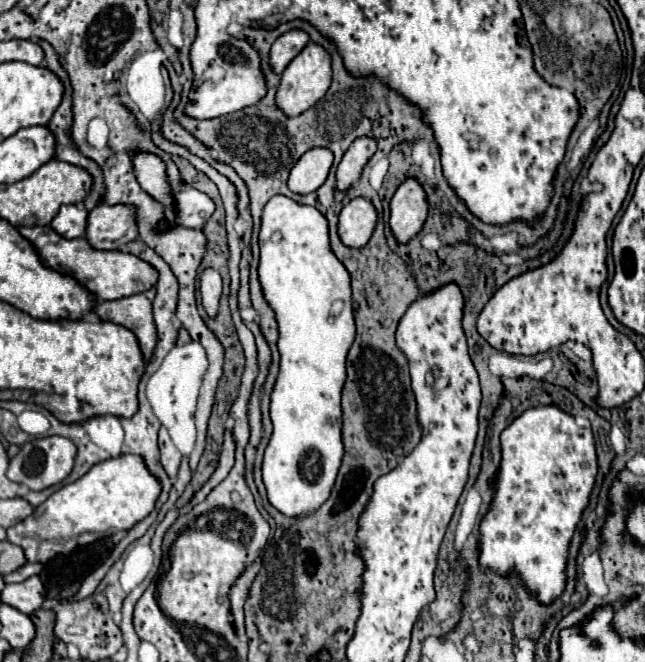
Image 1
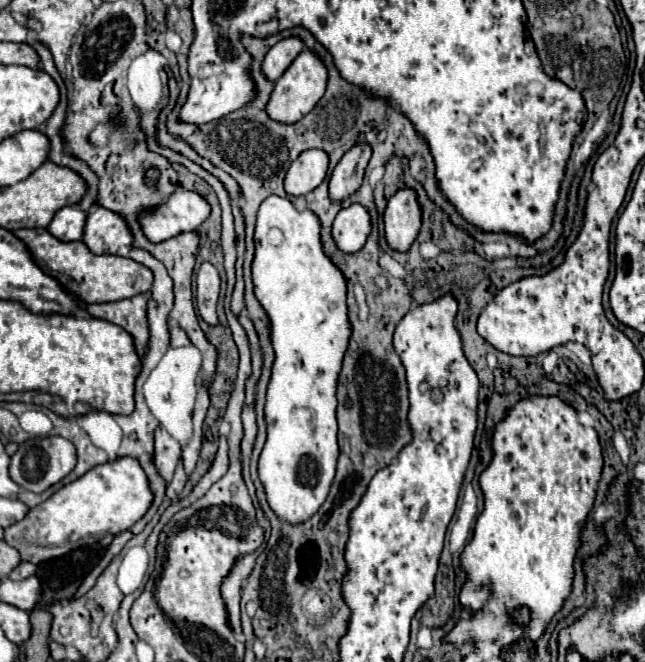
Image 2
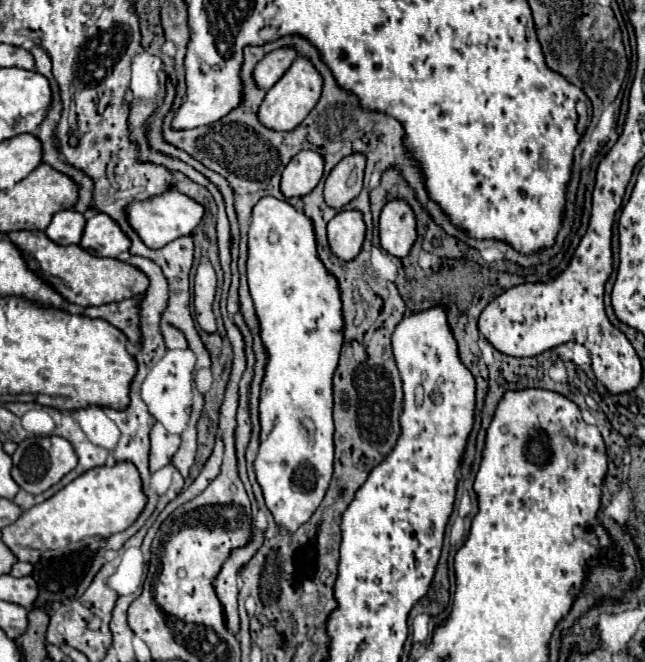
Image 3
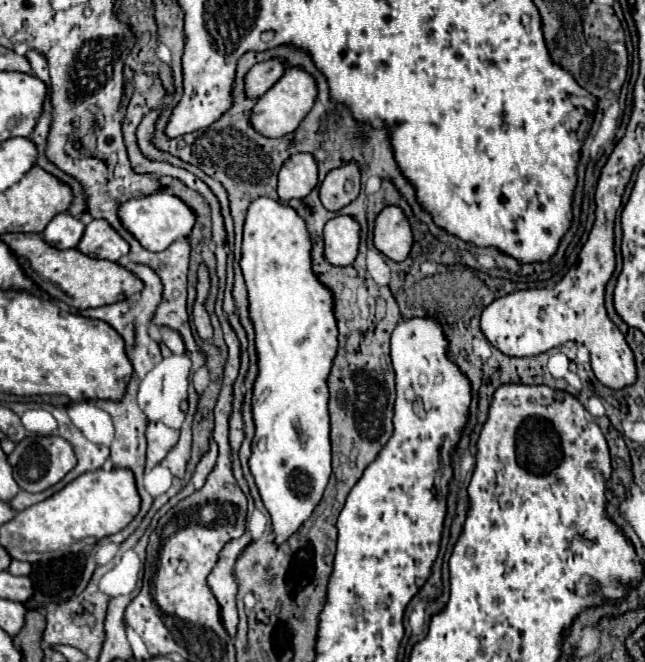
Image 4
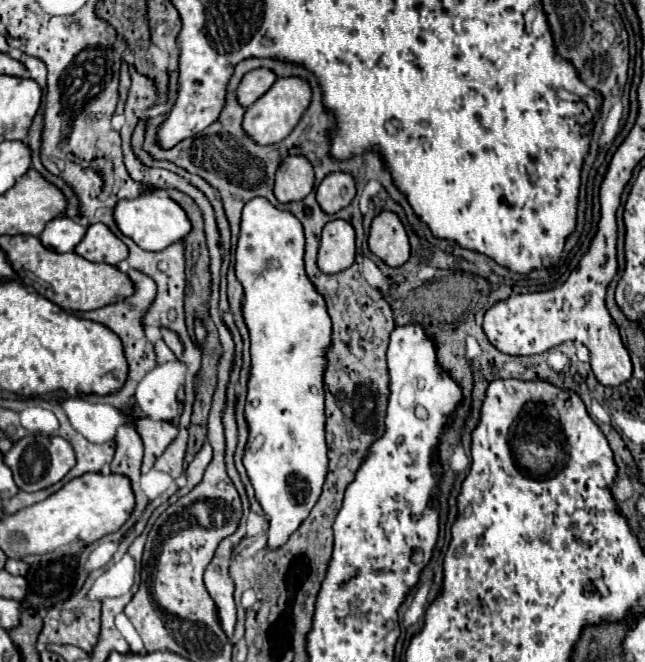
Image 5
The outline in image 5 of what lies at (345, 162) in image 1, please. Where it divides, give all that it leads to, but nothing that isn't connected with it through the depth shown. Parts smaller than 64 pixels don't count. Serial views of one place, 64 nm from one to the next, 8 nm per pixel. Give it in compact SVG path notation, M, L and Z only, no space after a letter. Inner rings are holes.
M332 172L316 188L316 200L326 214L336 214L356 196L354 176L348 172Z

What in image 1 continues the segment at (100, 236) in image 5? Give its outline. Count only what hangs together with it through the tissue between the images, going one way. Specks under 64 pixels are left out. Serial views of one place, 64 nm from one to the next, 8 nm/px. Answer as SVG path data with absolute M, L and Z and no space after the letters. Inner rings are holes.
M100 202L96 208L92 208L88 212L86 238L98 250L118 250L120 246L136 240L138 238L136 208L132 208L132 204L114 204L114 206L110 206L106 202Z

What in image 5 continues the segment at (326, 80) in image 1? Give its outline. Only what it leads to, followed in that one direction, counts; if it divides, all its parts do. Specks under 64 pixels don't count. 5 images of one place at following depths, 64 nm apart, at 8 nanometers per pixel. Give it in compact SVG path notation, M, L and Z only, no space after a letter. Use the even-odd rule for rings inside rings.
M298 76L278 78L264 96L260 96L252 106L248 106L242 126L244 126L246 134L252 136L258 144L280 142L296 128L302 114L308 110L310 100L312 100L312 88L306 80L302 80Z

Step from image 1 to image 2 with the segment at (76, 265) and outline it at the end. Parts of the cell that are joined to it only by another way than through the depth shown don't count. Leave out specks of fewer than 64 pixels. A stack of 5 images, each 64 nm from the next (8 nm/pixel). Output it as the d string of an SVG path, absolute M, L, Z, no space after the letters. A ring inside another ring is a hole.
M22 228L14 234L26 242L34 262L44 264L46 274L54 277L65 290L86 304L124 300L152 288L152 272L136 260L128 260L118 254L92 254L82 240L62 242L46 228Z

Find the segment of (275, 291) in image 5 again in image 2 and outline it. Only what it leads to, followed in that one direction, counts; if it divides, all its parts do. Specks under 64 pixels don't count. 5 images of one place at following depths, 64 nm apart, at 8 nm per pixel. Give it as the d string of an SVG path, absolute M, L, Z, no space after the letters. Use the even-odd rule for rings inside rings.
M268 196L260 210L258 210L258 222L256 222L256 232L254 232L254 242L256 242L256 256L254 256L254 264L252 264L252 276L254 276L254 292L256 298L260 300L260 304L264 306L264 310L270 316L270 324L272 324L272 346L276 352L276 360L272 366L272 380L268 384L268 394L266 394L266 422L268 422L268 438L264 444L264 450L260 454L260 462L258 462L258 474L260 474L260 482L264 484L266 490L266 498L270 508L282 518L288 520L292 524L304 522L308 520L326 500L334 474L336 474L336 460L340 456L340 448L338 448L338 420L336 420L336 384L338 384L338 376L340 376L340 368L342 368L342 360L344 360L344 352L348 350L348 342L352 336L352 324L348 320L348 304L346 304L346 280L344 274L340 272L340 268L336 268L336 264L332 260L328 260L328 256L324 256L324 244L320 240L320 218L312 212L312 210L304 210L298 212L294 208L294 204L288 198L280 198L280 196ZM272 232L280 232L278 242L272 238ZM272 240L272 242L270 242ZM272 244L272 246L270 246Z

